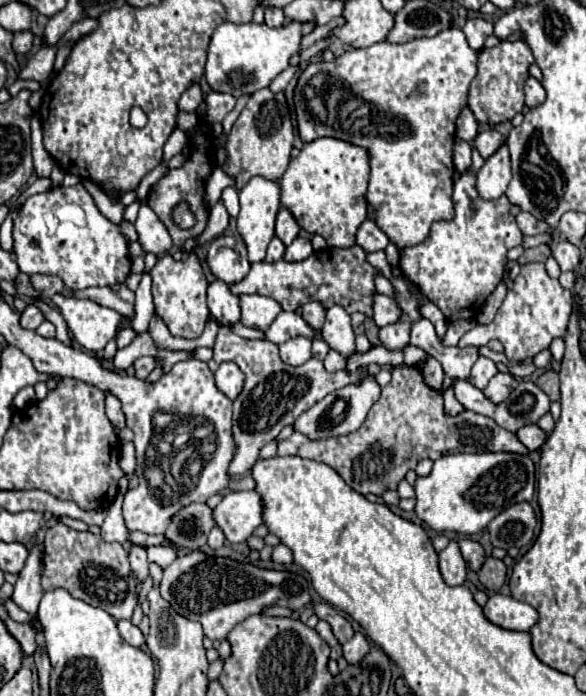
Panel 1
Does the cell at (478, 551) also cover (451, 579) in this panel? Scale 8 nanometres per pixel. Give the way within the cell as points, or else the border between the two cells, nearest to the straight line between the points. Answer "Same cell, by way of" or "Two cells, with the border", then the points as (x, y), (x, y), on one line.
Two cells, with the border (457, 542), (459, 544), (460, 552), (462, 553), (464, 560), (466, 561), (466, 566), (468, 567), (469, 571)

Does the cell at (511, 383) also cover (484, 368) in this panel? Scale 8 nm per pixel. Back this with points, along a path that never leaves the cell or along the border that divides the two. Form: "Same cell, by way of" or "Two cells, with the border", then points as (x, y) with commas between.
Two cells, with the border (482, 391), (488, 385), (488, 382), (490, 382), (490, 380), (499, 372)

